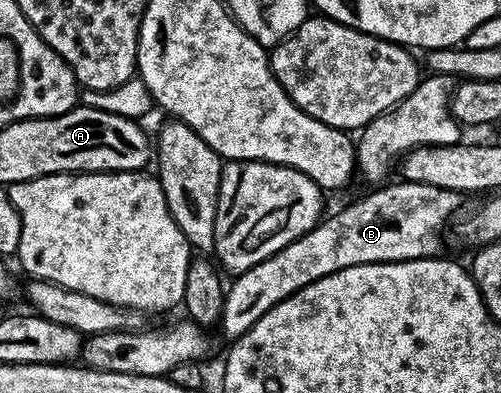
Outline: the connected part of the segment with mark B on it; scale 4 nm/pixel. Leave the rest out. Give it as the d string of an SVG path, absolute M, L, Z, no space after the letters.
M396 181L390 187L378 186L370 195L357 199L354 203L346 205L342 211L337 211L333 216L322 218L316 227L312 227L305 235L300 235L291 245L279 249L270 259L263 260L259 265L240 272L232 284L228 284L225 292L225 304L219 324L229 334L230 340L235 340L259 317L263 317L275 305L279 305L287 297L291 297L299 289L319 281L319 277L327 277L339 269L347 269L364 263L402 263L404 259L424 259L438 254L441 247L440 227L450 222L456 216L462 206L462 196L456 191L439 189L435 185L423 185L422 183L406 183Z

